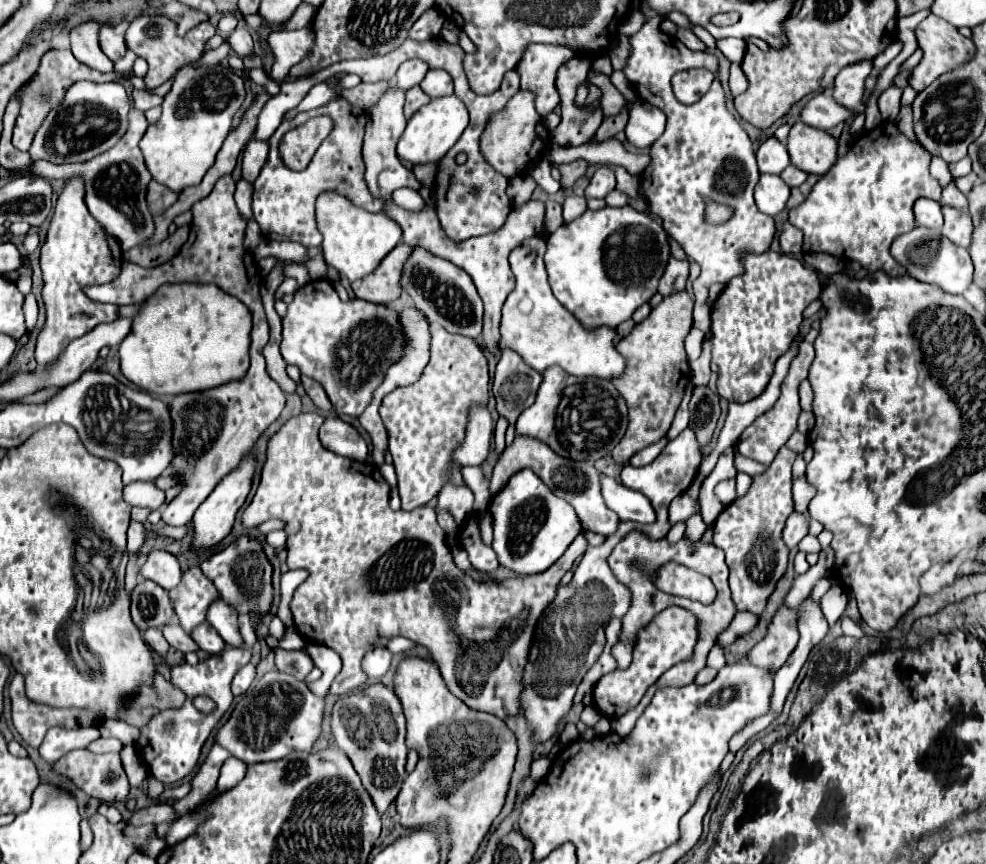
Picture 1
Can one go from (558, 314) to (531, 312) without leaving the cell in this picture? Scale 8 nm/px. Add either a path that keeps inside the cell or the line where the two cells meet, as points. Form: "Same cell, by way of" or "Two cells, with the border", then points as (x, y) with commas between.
Same cell, by way of (538, 308)

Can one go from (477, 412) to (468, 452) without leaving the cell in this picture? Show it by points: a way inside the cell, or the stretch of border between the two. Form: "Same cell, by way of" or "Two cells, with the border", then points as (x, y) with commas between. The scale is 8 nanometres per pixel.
Same cell, by way of (474, 432)

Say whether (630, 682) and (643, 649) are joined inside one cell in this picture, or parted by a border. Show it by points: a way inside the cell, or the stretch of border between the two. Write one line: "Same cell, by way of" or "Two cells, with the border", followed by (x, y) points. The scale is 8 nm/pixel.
Same cell, by way of (625, 682), (625, 675), (652, 650)

